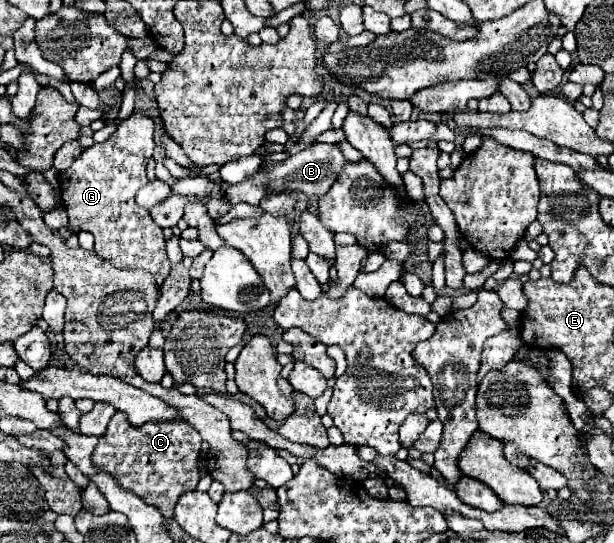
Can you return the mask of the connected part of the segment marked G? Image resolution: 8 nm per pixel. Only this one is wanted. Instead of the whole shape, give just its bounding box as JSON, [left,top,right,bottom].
[59,112,171,288]

